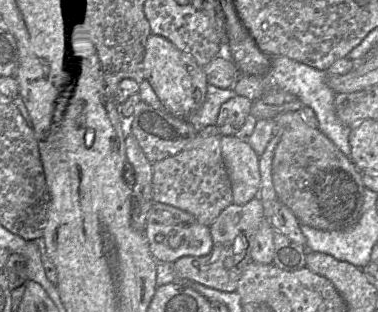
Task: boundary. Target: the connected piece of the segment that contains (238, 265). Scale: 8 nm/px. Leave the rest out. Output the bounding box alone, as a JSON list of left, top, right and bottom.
[173,197,265,292]

